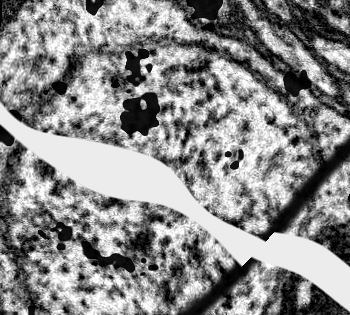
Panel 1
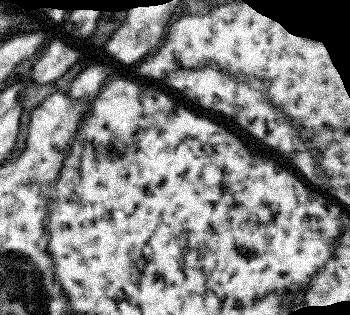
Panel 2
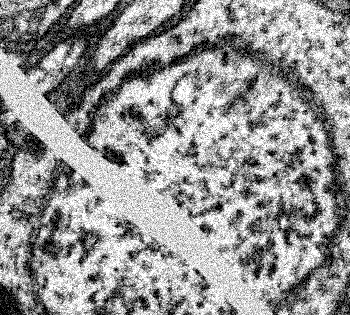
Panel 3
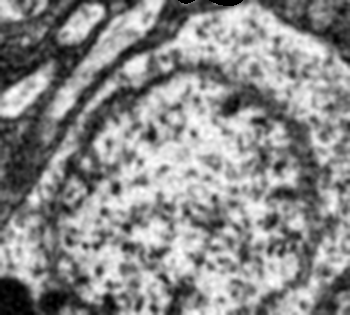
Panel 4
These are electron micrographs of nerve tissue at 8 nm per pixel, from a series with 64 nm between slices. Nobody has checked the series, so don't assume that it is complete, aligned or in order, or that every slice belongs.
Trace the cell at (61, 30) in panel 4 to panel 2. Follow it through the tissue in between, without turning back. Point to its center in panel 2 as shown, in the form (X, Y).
(84, 19)

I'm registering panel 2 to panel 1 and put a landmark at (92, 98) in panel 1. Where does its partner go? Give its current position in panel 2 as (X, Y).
(261, 123)

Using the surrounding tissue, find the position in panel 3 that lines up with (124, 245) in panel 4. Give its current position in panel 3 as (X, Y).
(113, 256)

